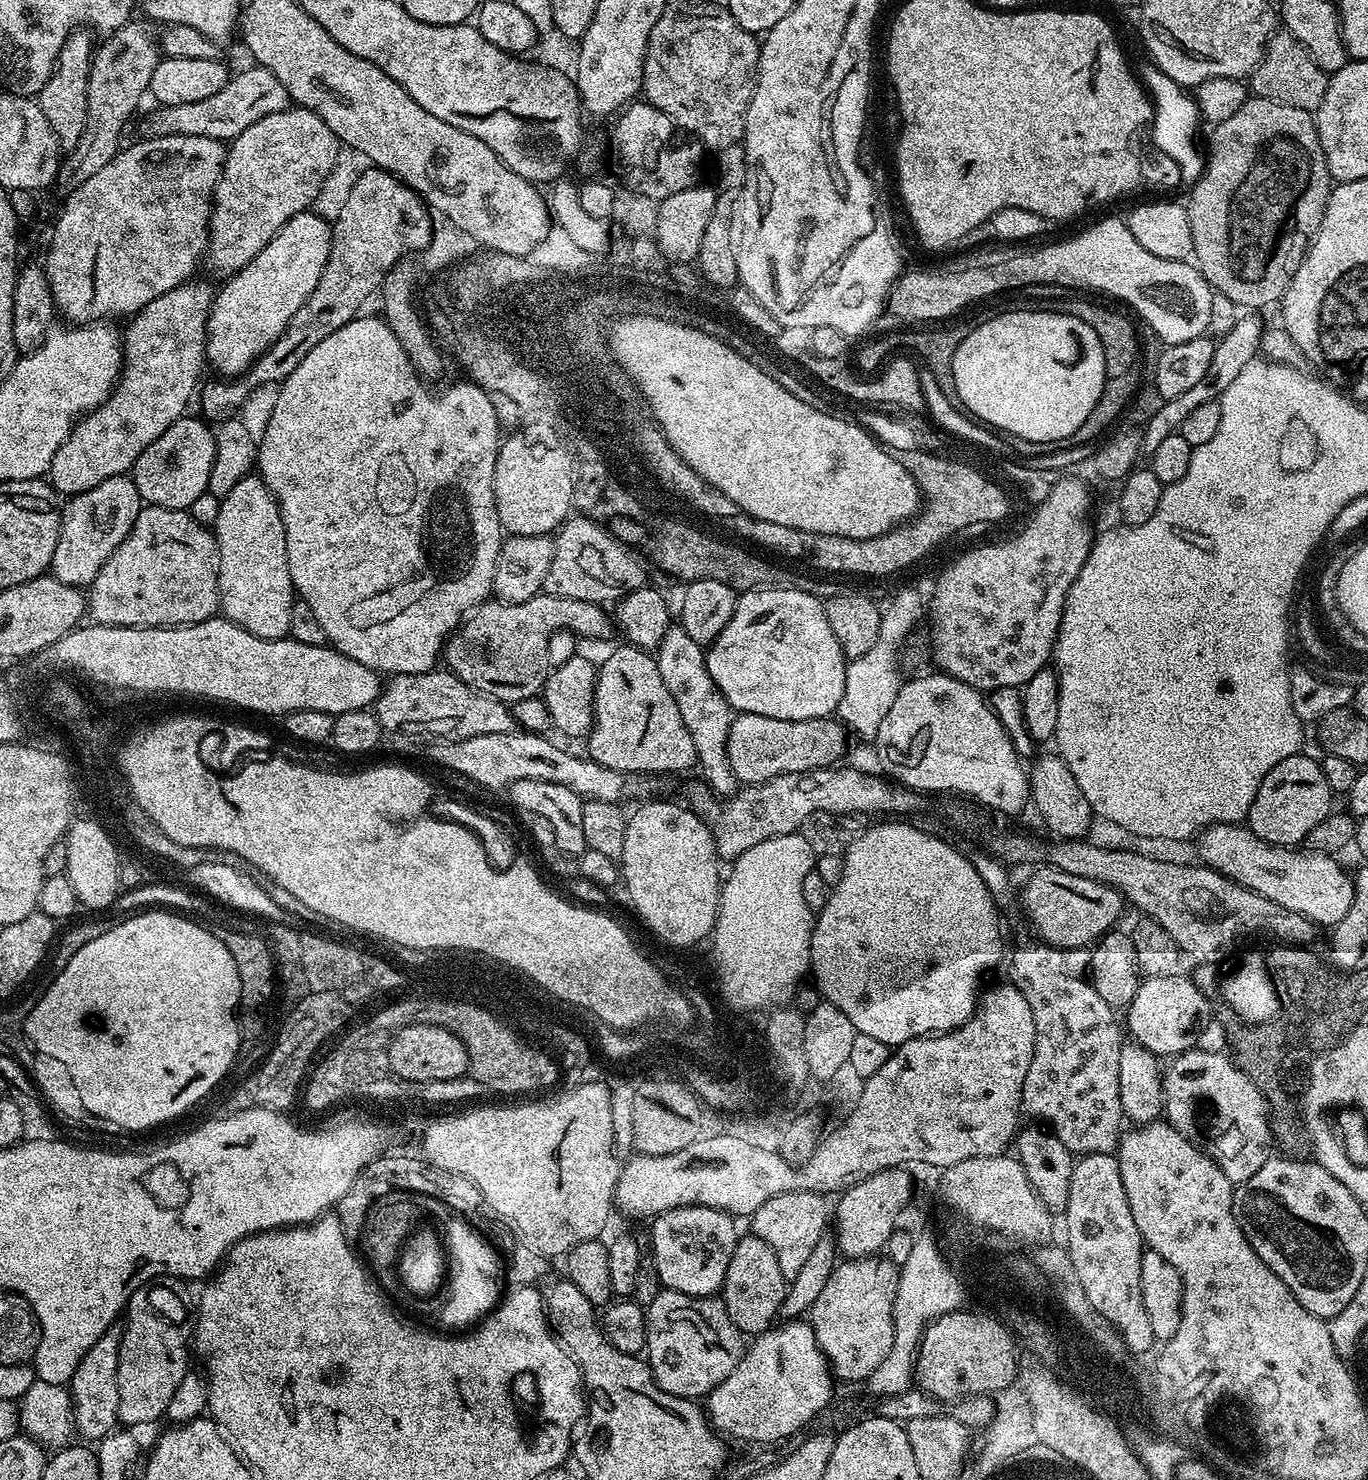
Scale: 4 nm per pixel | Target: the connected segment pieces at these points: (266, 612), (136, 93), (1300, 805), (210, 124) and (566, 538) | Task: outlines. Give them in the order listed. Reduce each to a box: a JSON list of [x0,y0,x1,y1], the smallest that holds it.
[[214,474,294,640],[54,18,162,194],[1246,754,1334,845],[140,66,290,142],[543,514,645,605]]

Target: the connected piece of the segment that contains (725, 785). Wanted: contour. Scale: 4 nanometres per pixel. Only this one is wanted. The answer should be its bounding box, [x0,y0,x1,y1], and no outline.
[654,626,738,797]

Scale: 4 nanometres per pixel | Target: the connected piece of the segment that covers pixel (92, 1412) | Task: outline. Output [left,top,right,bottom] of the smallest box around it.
[70,1327,120,1442]

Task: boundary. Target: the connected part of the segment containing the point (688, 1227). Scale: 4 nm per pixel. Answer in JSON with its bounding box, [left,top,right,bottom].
[650,1204,737,1296]

